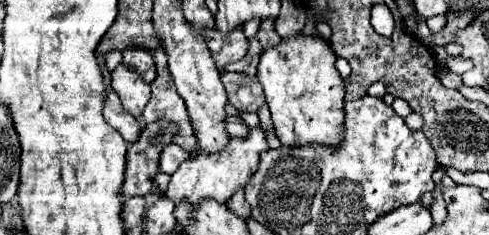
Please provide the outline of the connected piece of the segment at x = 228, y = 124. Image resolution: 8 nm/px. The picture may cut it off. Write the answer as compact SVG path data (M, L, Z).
M227 115L227 117L223 119L223 125L225 125L227 133L233 135L233 137L243 137L243 135L247 133L247 125L245 125L241 119L233 117L233 115Z

